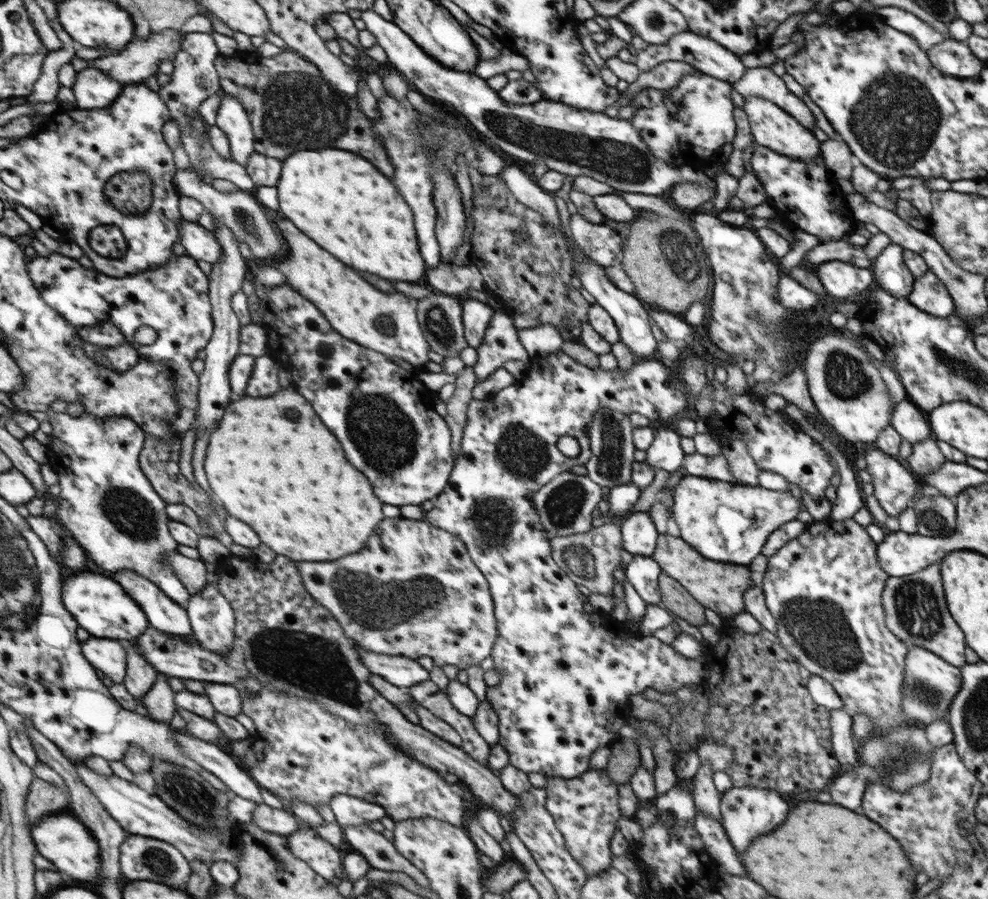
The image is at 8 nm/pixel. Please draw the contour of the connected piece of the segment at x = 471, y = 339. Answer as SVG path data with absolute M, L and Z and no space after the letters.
M466 297L463 304L463 324L470 348L478 348L482 344L492 315L494 310L487 302Z

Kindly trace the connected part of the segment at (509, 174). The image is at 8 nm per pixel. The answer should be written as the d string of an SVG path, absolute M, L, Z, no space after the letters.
M507 164L499 176L507 182L521 204L543 214L556 228L564 231L560 222L560 214L552 197L536 181L531 180L520 167Z

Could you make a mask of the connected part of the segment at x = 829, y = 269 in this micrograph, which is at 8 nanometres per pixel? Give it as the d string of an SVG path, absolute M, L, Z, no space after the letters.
M841 260L823 262L816 266L814 273L818 276L824 292L833 300L854 296L866 290L875 280L870 270Z

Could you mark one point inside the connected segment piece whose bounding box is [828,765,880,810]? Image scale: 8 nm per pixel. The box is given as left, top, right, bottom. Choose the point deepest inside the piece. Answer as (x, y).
(848, 789)

